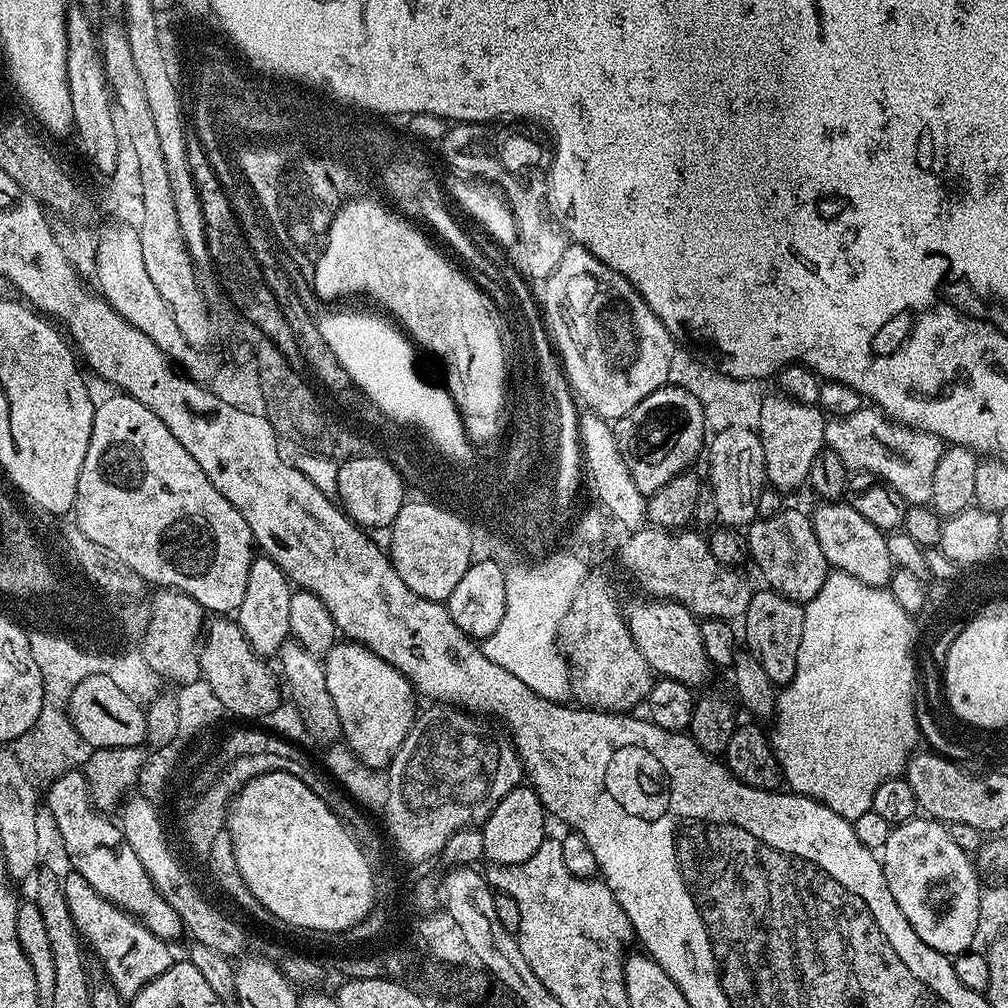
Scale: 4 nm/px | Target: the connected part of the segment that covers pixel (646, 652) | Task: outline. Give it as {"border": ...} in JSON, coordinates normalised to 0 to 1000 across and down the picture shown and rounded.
{"border":[[[638,594],[629,596],[621,603],[623,624],[631,644],[637,653],[641,653],[652,672],[672,675],[682,683],[693,684],[693,679],[700,678],[702,670],[708,666],[696,637],[695,616],[679,599],[672,599],[670,595]]]}

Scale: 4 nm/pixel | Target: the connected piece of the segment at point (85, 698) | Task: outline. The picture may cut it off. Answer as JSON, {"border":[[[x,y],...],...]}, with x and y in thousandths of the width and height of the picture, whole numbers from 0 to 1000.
{"border":[[[101,669],[85,673],[77,679],[67,693],[66,707],[77,728],[91,743],[139,740],[147,729],[146,712],[140,695],[117,685],[113,675]]]}

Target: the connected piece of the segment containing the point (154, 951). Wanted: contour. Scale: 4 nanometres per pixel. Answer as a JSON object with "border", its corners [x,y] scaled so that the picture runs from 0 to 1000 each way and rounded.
{"border":[[[71,864],[62,873],[65,898],[72,909],[73,919],[78,925],[80,934],[103,955],[107,963],[106,971],[117,982],[117,986],[130,990],[138,986],[141,978],[145,978],[157,966],[165,966],[173,955],[172,938],[168,934],[157,931],[134,909],[122,905],[117,898],[101,891],[81,867]]]}

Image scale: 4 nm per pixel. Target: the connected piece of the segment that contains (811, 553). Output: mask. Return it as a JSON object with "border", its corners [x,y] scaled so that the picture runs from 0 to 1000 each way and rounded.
{"border":[[[782,502],[759,516],[751,514],[741,521],[740,531],[745,559],[754,563],[765,586],[774,587],[797,601],[812,589],[812,585],[815,585],[823,561],[819,558],[819,550],[815,550],[815,542],[812,542],[806,513],[801,507],[793,508]]]}

